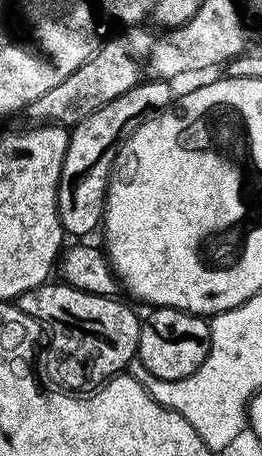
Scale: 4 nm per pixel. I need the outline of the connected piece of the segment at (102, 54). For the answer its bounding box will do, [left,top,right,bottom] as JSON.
[28,24,156,128]

